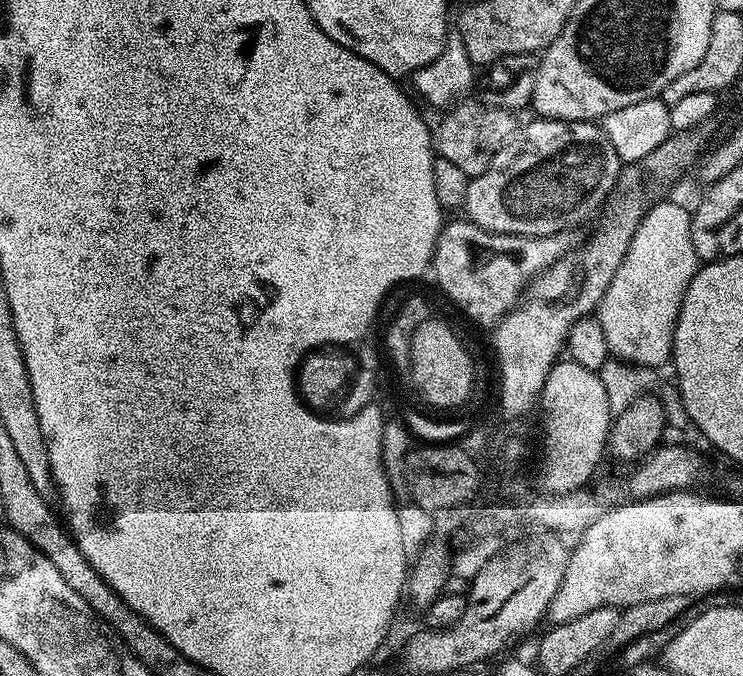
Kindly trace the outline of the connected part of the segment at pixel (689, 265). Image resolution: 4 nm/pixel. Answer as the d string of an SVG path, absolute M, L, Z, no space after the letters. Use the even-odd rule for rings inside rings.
M660 200L649 207L642 218L638 230L634 230L634 238L630 242L630 250L626 250L626 258L622 258L622 266L618 266L618 274L614 274L610 286L606 286L606 294L598 309L598 319L606 338L609 357L623 362L626 366L637 364L640 368L660 368L672 359L672 343L674 330L678 322L678 314L682 310L682 298L688 289L688 283L700 269L702 262L694 250L692 237L692 212L684 209L676 200Z

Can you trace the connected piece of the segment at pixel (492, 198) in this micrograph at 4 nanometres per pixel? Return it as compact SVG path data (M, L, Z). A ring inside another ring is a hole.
M532 118L532 121L525 128L523 125L507 144L501 146L498 154L494 154L490 166L486 166L486 170L481 176L474 176L469 179L463 211L466 213L467 219L488 232L518 234L519 236L556 236L560 232L568 232L573 230L572 228L578 227L591 212L597 211L596 213L599 213L602 205L612 195L613 188L617 187L621 171L622 161L618 158L610 138L604 133L603 127L599 123L590 120L545 120L543 118Z

